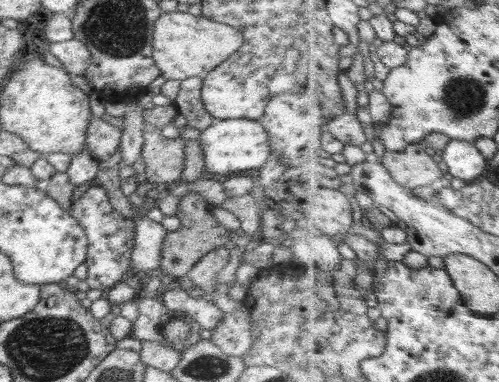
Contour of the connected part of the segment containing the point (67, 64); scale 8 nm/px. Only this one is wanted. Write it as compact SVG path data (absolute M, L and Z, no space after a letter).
M77 39L50 43L49 51L59 59L63 69L71 75L83 75L90 63L90 52L86 46Z

